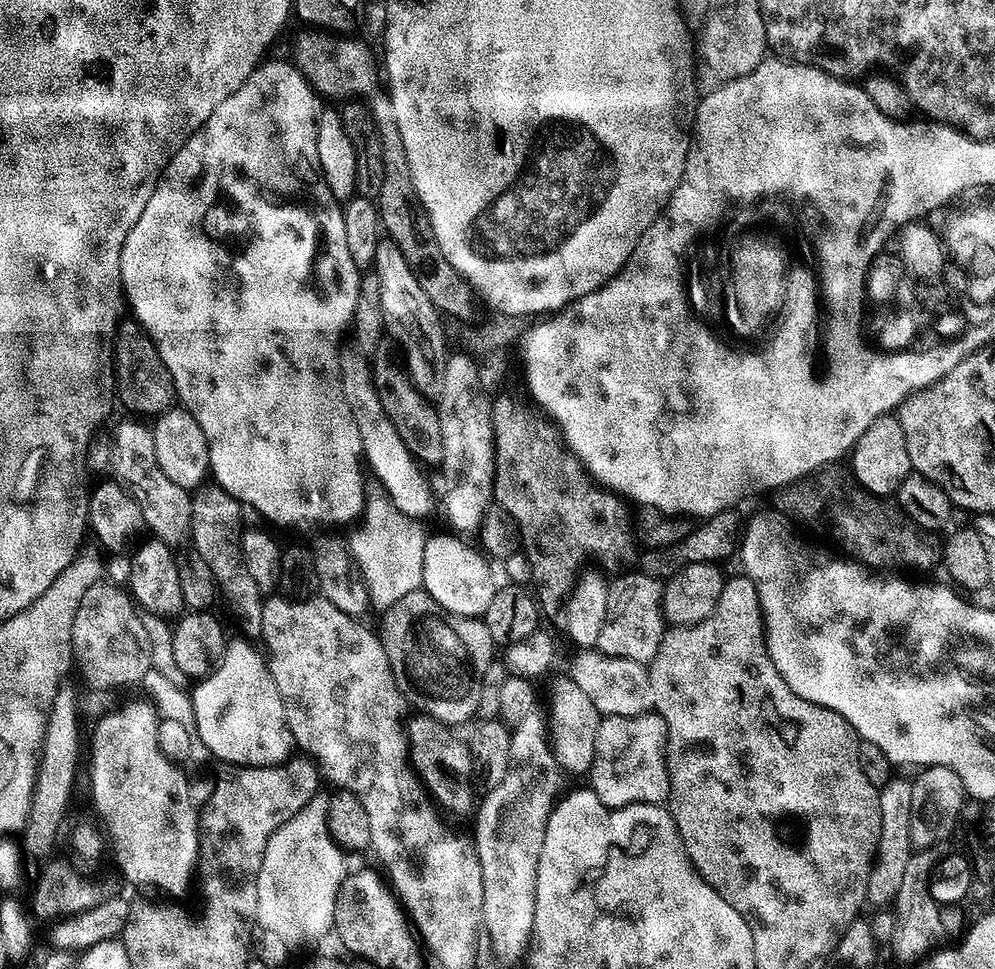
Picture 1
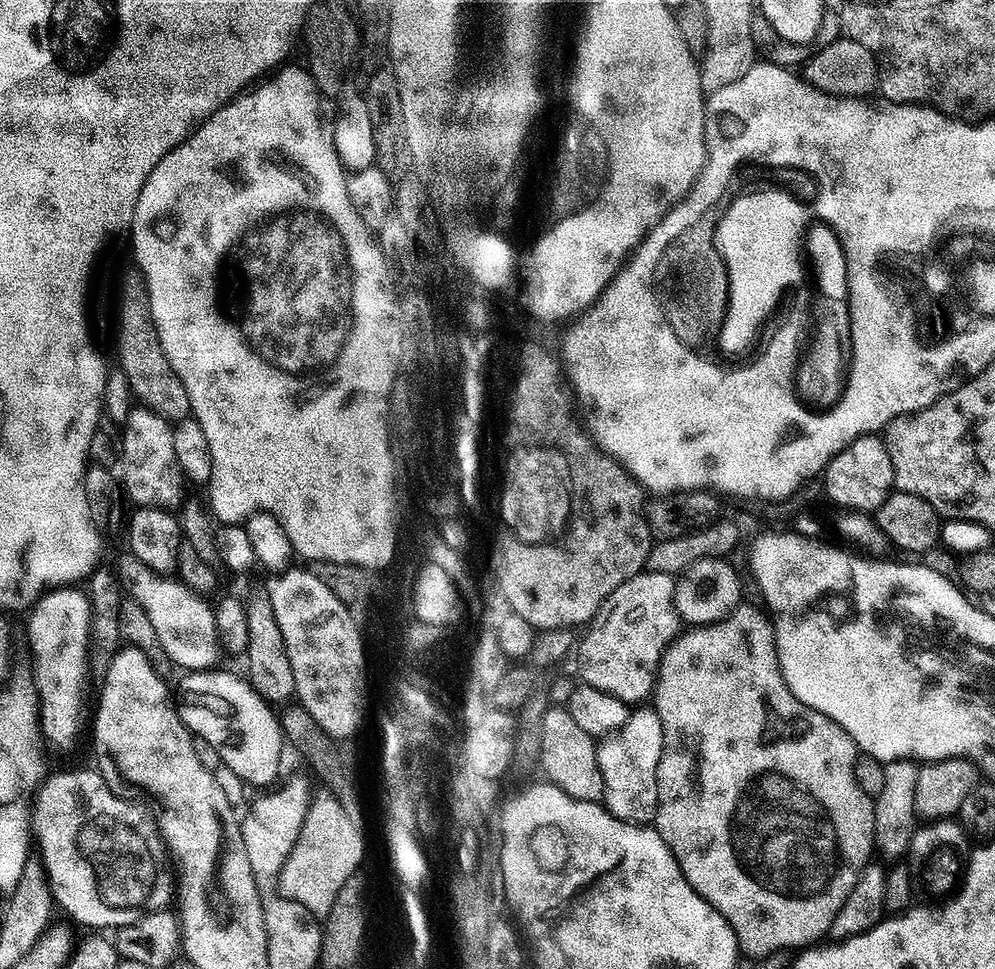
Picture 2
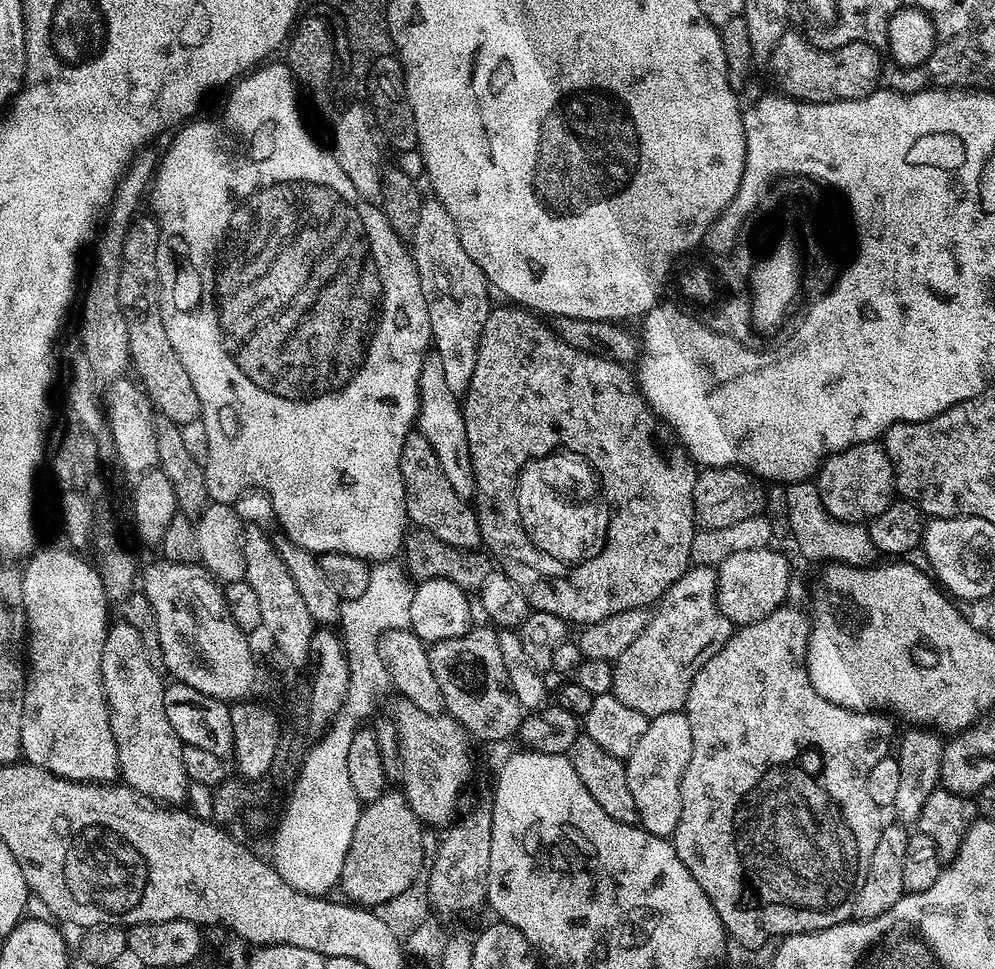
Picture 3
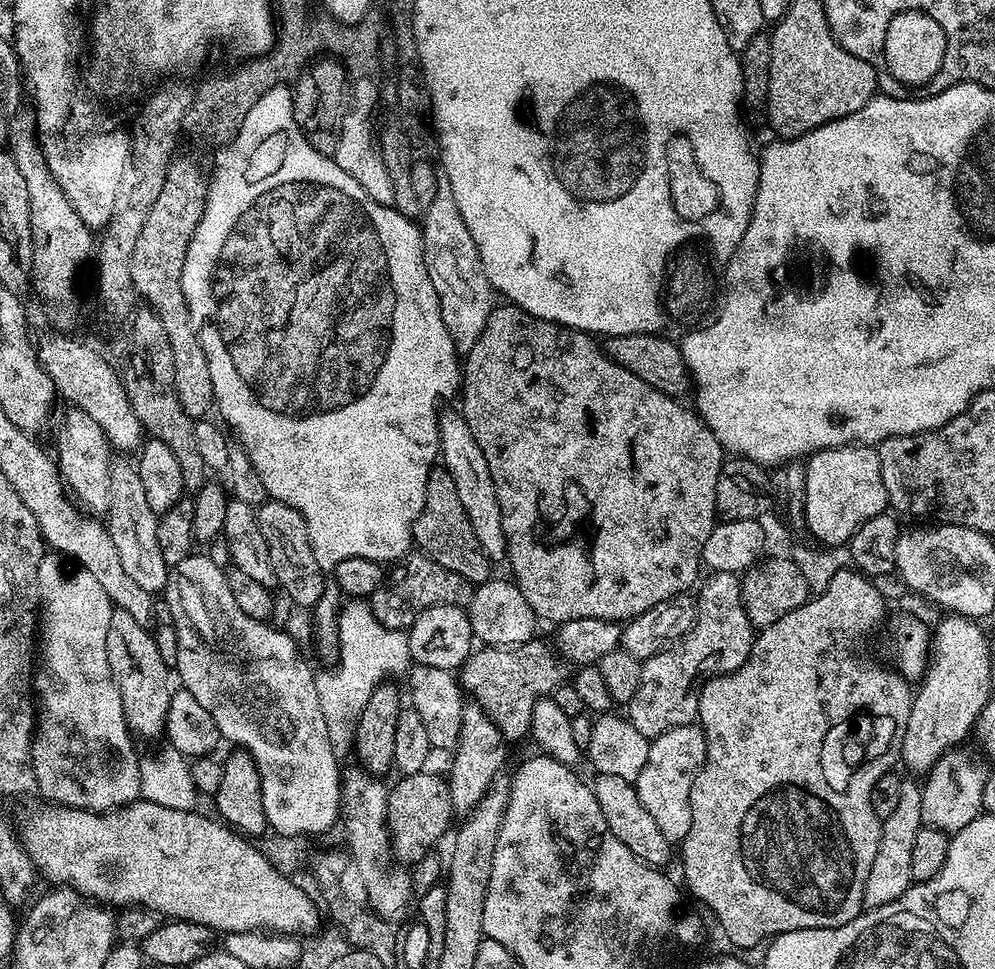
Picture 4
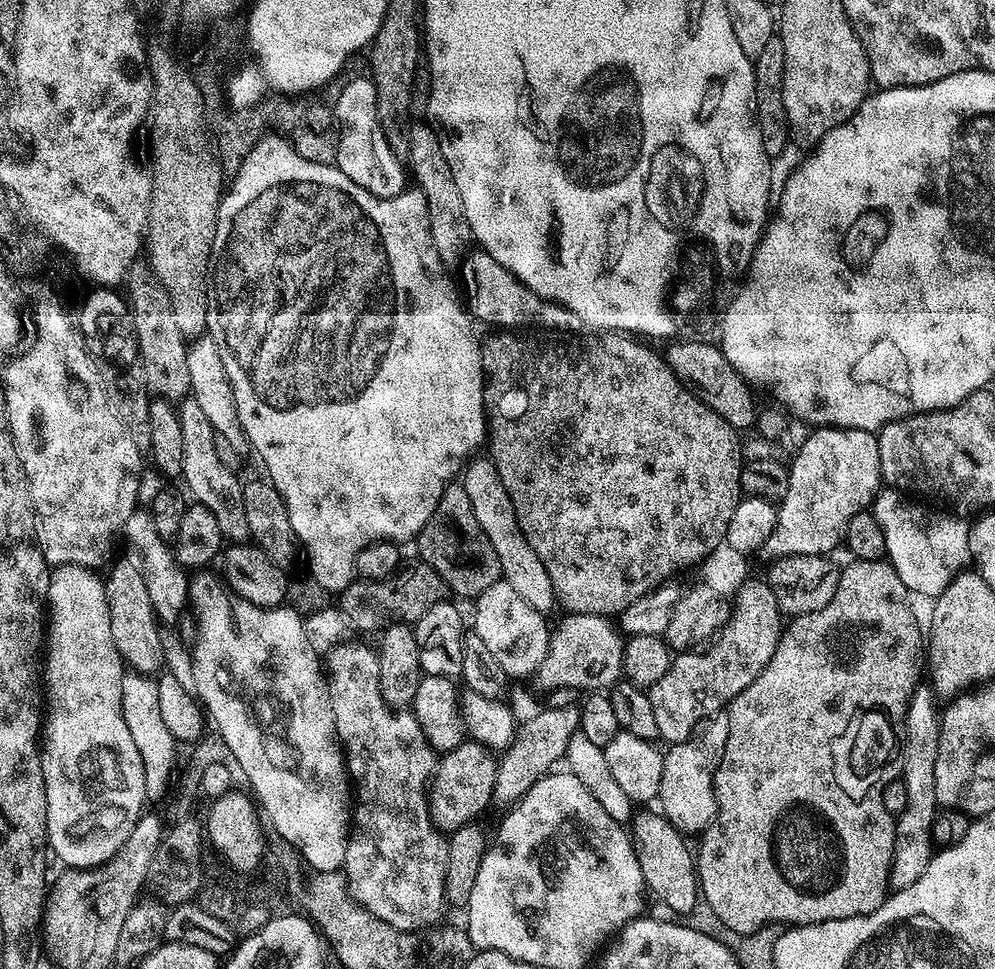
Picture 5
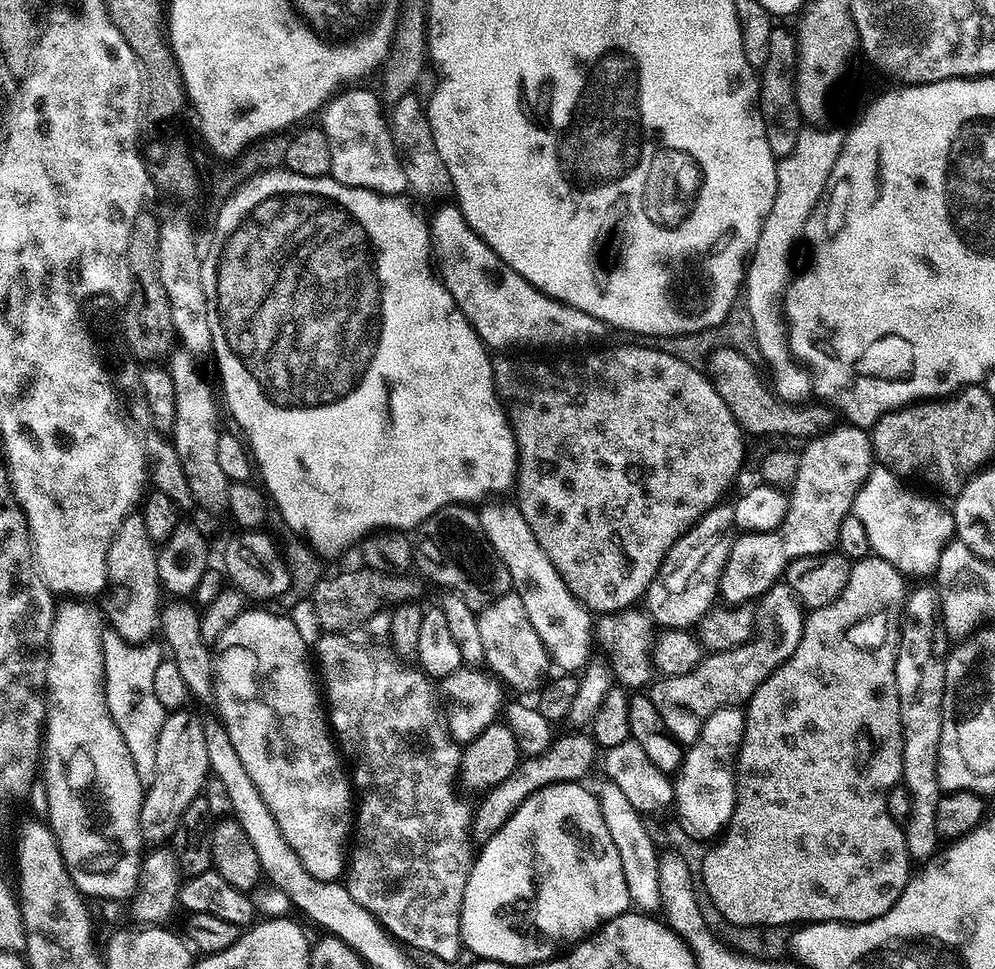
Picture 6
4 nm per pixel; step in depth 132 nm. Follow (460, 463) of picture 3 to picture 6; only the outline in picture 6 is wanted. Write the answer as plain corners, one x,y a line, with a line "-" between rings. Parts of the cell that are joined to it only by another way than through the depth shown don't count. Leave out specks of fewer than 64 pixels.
514,502
487,504
479,509
482,530
486,538
490,538
490,546
494,546
506,570
510,570
512,587
516,595
522,598
526,618
530,618
530,626
538,630
538,638
542,638
546,646
549,661
565,673
579,673
589,663
588,654
594,646
593,613
570,594
566,582
562,582
558,570
554,570
554,562
546,558
546,550
538,546
534,530
526,526
526,518
522,518
518,505

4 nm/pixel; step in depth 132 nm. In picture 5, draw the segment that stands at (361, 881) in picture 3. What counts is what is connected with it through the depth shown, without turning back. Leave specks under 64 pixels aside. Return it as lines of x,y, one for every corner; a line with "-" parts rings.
461,742
458,747
439,757
436,771
426,789
428,798
428,815
432,817
432,827
439,829
441,833
451,834
464,824
473,823
492,804
494,792
494,778
496,777
497,757
480,742

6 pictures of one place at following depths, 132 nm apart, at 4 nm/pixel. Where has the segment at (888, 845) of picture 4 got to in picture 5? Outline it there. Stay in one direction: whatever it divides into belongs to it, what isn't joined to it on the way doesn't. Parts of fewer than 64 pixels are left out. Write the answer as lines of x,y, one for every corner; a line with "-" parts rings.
917,687
904,719
902,779
906,782
906,810
902,810
902,814
895,817
894,858
892,868
888,871
888,883
896,890
914,886
914,882
922,878
934,855
932,824
938,815
934,790
934,762
938,762
940,745
940,716
938,710
936,712
936,703
938,700
931,687

